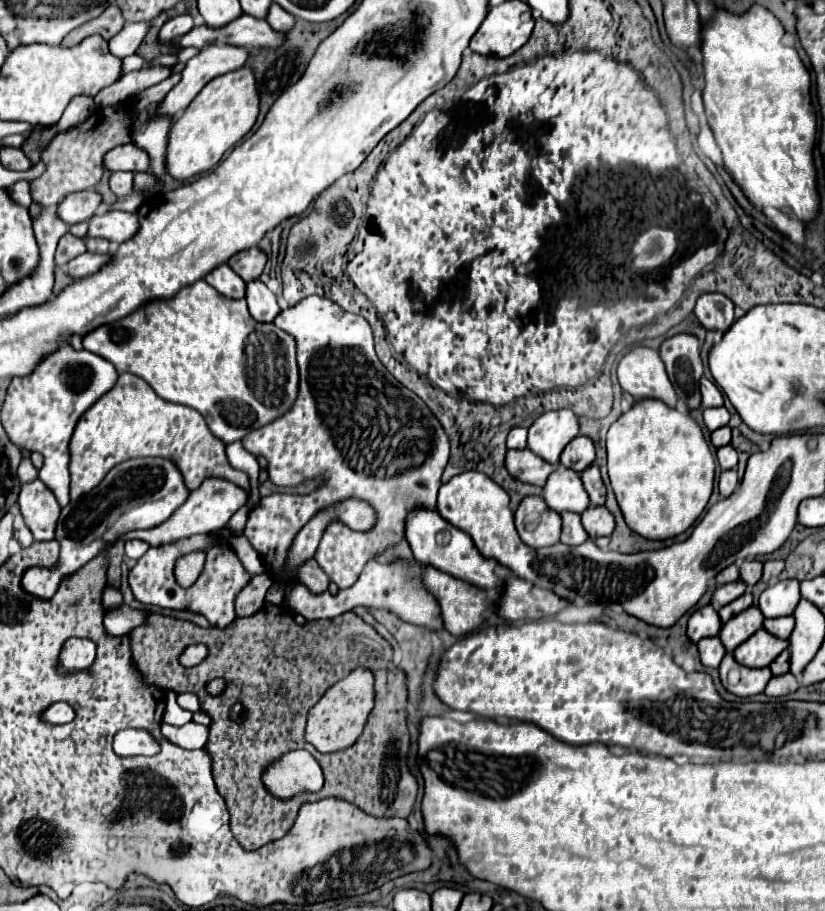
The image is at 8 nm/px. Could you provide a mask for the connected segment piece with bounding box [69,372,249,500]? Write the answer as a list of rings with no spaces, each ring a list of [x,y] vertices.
[[[121,374],[117,384],[91,406],[75,426],[71,444],[71,500],[91,492],[107,476],[107,472],[139,456],[163,456],[177,464],[189,488],[201,486],[205,478],[225,478],[249,490],[249,478],[227,462],[225,442],[215,438],[205,420],[189,406],[171,404],[159,398],[135,374]]]

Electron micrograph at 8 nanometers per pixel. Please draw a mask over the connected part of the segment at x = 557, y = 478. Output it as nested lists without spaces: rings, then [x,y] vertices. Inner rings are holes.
[[[557,466],[557,470],[549,474],[543,486],[543,498],[557,512],[571,510],[581,514],[589,506],[589,496],[581,484],[579,472],[567,470],[565,466]]]

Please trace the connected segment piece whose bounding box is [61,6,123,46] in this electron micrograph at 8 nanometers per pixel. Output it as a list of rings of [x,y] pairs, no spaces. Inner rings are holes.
[[[107,6],[107,10],[99,18],[87,22],[87,24],[75,28],[71,34],[67,34],[63,38],[63,42],[61,42],[61,46],[75,46],[75,44],[79,44],[83,38],[87,38],[91,34],[99,34],[105,40],[111,40],[121,28],[123,28],[123,18],[119,16],[117,8]]]

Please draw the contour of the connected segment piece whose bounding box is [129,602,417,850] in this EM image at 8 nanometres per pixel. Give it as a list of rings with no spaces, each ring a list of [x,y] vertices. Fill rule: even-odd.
[[[267,602],[253,616],[235,618],[227,628],[213,628],[213,626],[201,628],[189,620],[151,614],[149,624],[131,630],[129,636],[131,636],[133,658],[139,670],[145,674],[147,682],[157,684],[161,688],[169,688],[177,694],[191,690],[199,696],[201,710],[211,714],[213,724],[209,726],[209,740],[205,746],[213,756],[215,784],[221,796],[225,798],[231,814],[231,830],[245,850],[255,850],[273,840],[283,838],[293,826],[297,810],[303,802],[315,802],[327,796],[345,798],[373,816],[407,818],[409,812],[413,810],[413,804],[417,798],[417,780],[407,764],[409,748],[411,748],[411,738],[407,730],[407,704],[409,704],[407,676],[401,668],[393,664],[393,648],[389,646],[389,642],[383,640],[383,636],[379,636],[377,630],[371,628],[367,622],[363,622],[355,612],[343,612],[337,618],[307,620],[305,624],[297,624],[293,616],[287,614],[281,606]],[[365,638],[373,638],[373,646],[367,646]],[[191,644],[205,644],[209,648],[209,654],[201,664],[193,668],[185,668],[179,664],[179,652],[183,652]],[[355,668],[369,668],[373,672],[375,706],[367,718],[363,734],[357,738],[353,746],[339,750],[335,754],[321,754],[311,744],[305,744],[303,740],[307,712],[319,702],[319,698],[327,692],[331,684],[337,684],[339,680],[349,676]],[[215,678],[223,678],[227,682],[227,688],[219,696],[211,696],[205,690],[205,684],[209,684]],[[387,746],[389,746],[389,756],[385,756]],[[299,748],[309,750],[319,760],[319,766],[323,768],[323,774],[325,774],[325,784],[319,792],[303,792],[289,800],[275,798],[263,784],[261,776],[269,768],[269,764],[279,760],[283,754]]]

